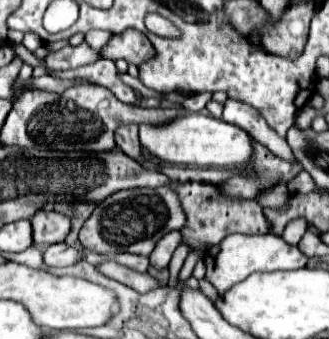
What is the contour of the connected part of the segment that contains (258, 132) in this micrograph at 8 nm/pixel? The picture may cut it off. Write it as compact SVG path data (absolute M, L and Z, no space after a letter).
M227 99L225 101L225 109L223 109L223 121L239 125L241 129L247 129L247 133L251 133L251 137L255 137L257 143L265 145L271 153L275 153L281 159L287 161L295 161L291 147L287 145L285 137L279 137L267 123L265 119L259 115L259 111L247 103L241 103L237 99Z

